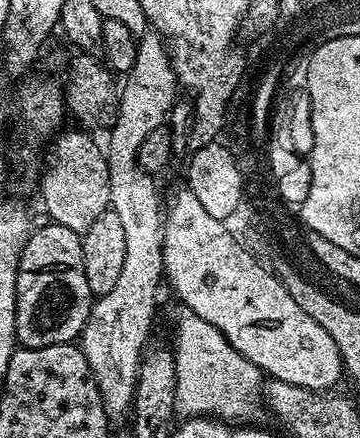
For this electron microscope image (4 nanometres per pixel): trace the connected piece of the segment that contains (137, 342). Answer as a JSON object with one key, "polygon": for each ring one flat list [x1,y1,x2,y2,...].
{"polygon":[[149,31,140,38,137,46,137,58,135,67,124,78,125,86,120,86,119,100,115,105,117,122,109,133,109,145,107,144,107,156,109,159,109,174,111,175,111,212,119,215,125,234,127,252,123,262,123,272,119,274,119,280,115,288,107,295,96,298,93,310,89,312,89,318,85,324,85,330,79,338,79,348,85,352,95,383,101,392,105,413,111,419,117,419,130,412,133,403,133,392,137,386,137,369,141,365,141,359,150,344,149,332,153,329,153,316,157,313,157,288,163,285,165,264,163,263,163,201,161,205,161,193,157,190,154,174,143,171,139,167,137,156,139,147,163,124,166,124,169,111,173,107,175,99,175,73,173,62,162,34,157,31]]}

